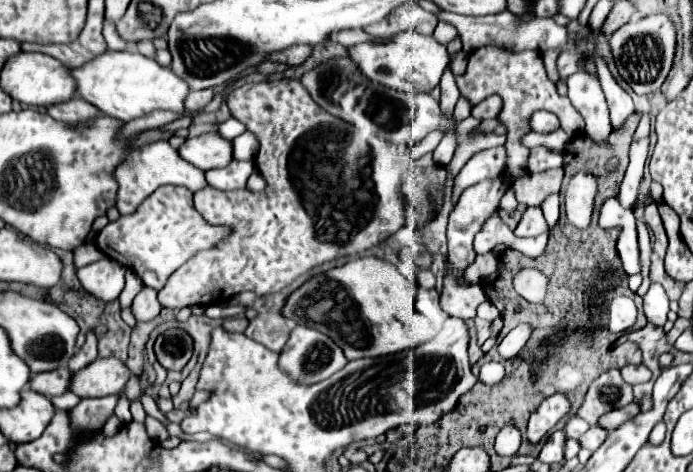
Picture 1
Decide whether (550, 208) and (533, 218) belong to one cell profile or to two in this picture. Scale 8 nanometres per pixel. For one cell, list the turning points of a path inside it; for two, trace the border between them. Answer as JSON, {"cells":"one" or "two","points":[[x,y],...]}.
{"cells":"two","points":[[541,207],[542,212],[544,213],[544,218],[546,219],[546,222],[549,224],[550,228]]}

